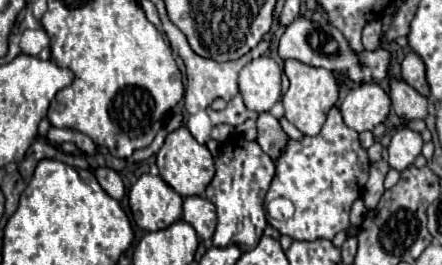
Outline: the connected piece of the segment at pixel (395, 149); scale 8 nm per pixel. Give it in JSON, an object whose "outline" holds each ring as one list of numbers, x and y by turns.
{"outline":[[409,128,397,130,391,138,391,144,387,146,389,166,395,170,405,170,421,154,421,146,423,146,423,140,419,132,413,132]]}

